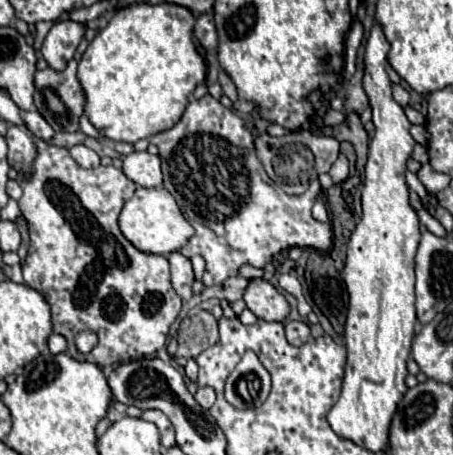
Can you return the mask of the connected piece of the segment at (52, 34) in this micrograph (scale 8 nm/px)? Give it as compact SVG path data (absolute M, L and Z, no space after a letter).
M69 19L57 23L47 33L41 47L41 55L53 71L63 71L63 67L67 67L67 63L73 59L77 51L79 41L83 39L83 33L85 33L85 25Z

